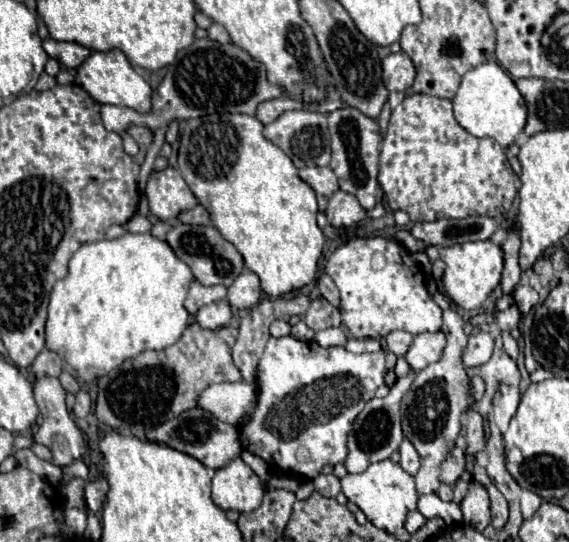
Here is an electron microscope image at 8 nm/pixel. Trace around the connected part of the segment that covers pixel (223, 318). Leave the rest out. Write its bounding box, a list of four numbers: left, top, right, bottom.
[196,300,232,328]

